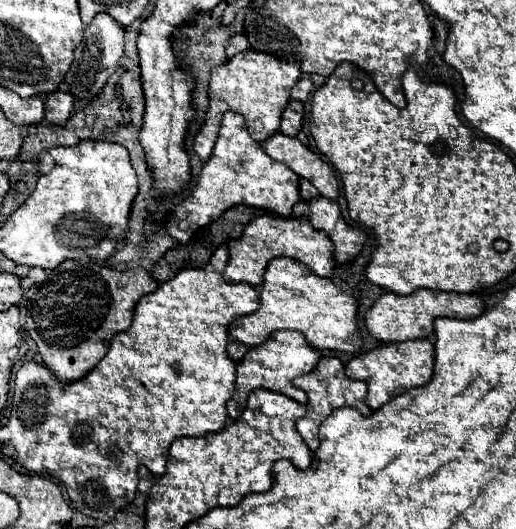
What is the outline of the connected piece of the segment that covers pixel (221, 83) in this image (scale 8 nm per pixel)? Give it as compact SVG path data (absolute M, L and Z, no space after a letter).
M245 50L237 52L233 58L229 58L225 64L215 66L211 70L211 82L209 82L209 110L205 114L205 120L199 128L199 132L193 138L193 150L201 160L209 160L213 144L219 134L221 116L227 110L233 110L241 114L247 122L247 130L251 132L253 140L265 140L271 134L279 130L281 114L289 102L289 90L293 84L301 78L299 64L281 62L265 52L257 50Z

